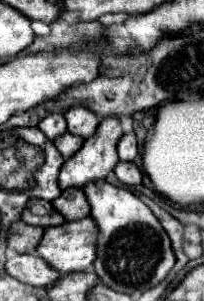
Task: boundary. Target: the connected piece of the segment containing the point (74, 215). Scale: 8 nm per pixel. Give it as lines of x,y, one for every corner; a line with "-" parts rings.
83,188
63,190
63,194
53,200
53,206
65,220
81,220
89,216
89,210
91,210

